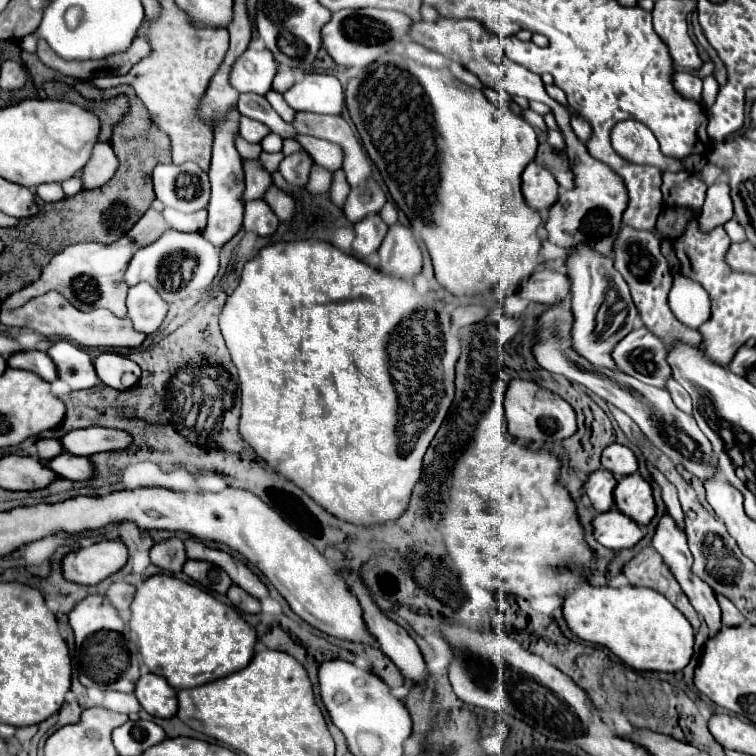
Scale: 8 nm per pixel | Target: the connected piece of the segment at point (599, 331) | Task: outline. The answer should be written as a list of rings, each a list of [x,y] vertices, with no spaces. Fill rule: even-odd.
[[[580,246],[578,250],[572,250],[568,254],[568,274],[572,280],[572,312],[574,312],[574,328],[572,328],[572,348],[584,356],[588,362],[592,362],[598,368],[618,370],[612,354],[612,348],[630,334],[638,324],[638,310],[634,308],[634,302],[630,298],[630,292],[626,288],[626,282],[622,276],[618,276],[618,270],[612,264],[610,256],[598,256],[594,250]]]

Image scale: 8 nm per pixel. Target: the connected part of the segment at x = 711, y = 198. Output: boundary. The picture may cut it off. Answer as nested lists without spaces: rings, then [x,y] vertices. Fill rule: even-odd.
[[[712,184],[706,192],[706,202],[702,206],[702,214],[698,218],[700,232],[708,234],[716,226],[724,226],[734,216],[730,186],[728,184]]]

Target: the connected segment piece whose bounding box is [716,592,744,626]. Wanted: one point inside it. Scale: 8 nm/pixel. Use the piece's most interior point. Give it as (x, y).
(730, 616)

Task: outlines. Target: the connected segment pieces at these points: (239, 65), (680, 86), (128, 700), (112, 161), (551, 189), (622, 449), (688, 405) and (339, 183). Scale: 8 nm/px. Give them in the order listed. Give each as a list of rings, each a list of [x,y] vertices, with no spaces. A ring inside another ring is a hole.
[[[248,48],[234,64],[230,84],[234,84],[238,92],[266,94],[272,86],[276,70],[278,64],[270,50]]]
[[[676,72],[676,74],[674,74],[674,88],[676,88],[682,96],[700,102],[702,80],[700,80],[698,76],[688,74],[688,72]]]
[[[114,690],[104,692],[102,706],[112,712],[122,712],[122,714],[132,714],[140,710],[140,704],[134,694],[124,694],[124,692],[114,692]]]
[[[98,142],[94,146],[94,154],[90,162],[86,164],[86,168],[80,174],[82,188],[92,190],[92,188],[104,186],[110,180],[110,176],[114,176],[116,168],[118,168],[118,160],[114,156],[112,146],[108,142]]]
[[[532,162],[522,174],[522,194],[534,210],[548,210],[558,200],[558,182],[546,168]]]
[[[614,442],[602,452],[602,466],[616,476],[628,476],[638,470],[638,458],[628,446]]]
[[[668,380],[666,390],[670,392],[674,404],[676,404],[680,410],[684,410],[686,414],[692,414],[692,400],[690,400],[690,394],[688,394],[680,384],[676,384],[674,380]]]
[[[338,169],[333,173],[332,184],[329,192],[332,202],[339,208],[343,209],[346,198],[350,192],[350,186],[346,181],[346,177],[342,169]]]

